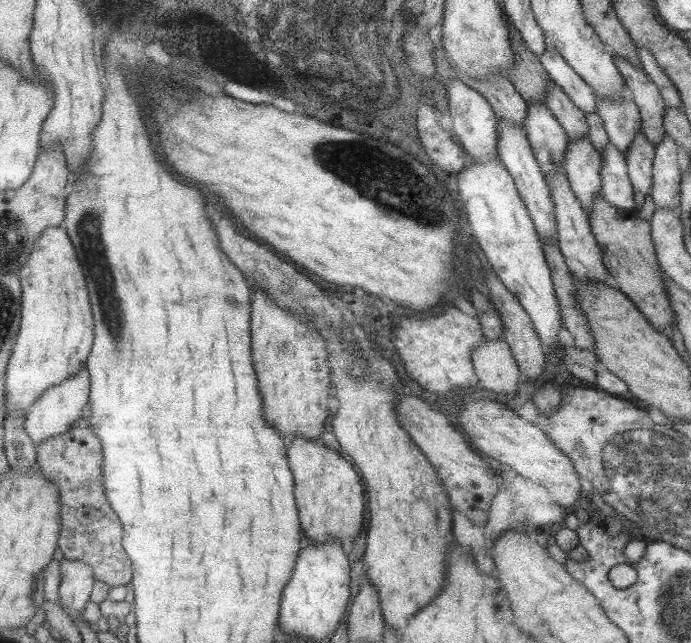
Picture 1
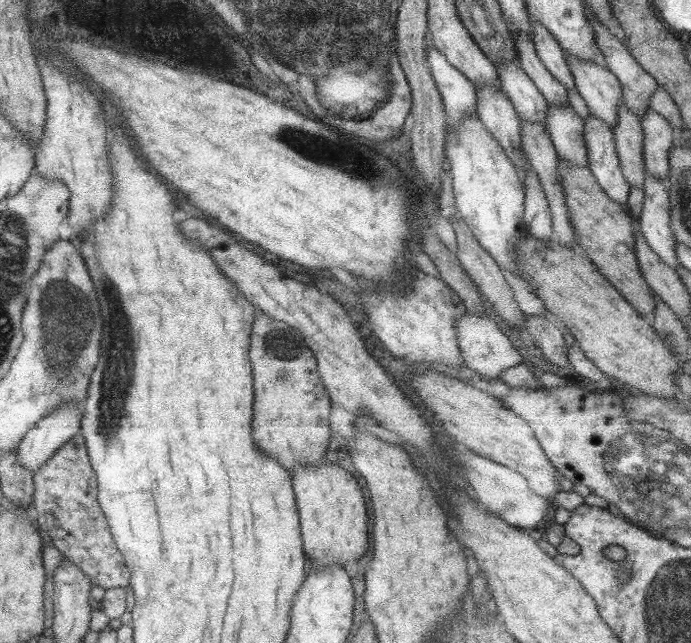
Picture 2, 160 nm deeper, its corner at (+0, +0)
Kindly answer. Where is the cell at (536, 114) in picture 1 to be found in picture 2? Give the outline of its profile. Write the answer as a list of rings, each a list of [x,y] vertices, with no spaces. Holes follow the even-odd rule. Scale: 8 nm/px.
[[[509,62],[496,64],[495,68],[500,90],[510,100],[520,120],[539,123],[545,128],[547,102],[525,72]]]

